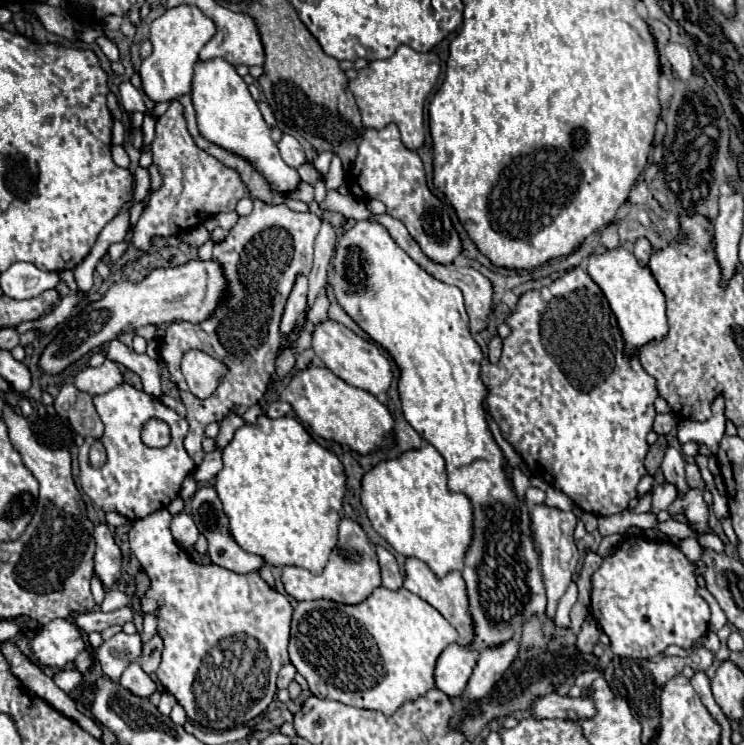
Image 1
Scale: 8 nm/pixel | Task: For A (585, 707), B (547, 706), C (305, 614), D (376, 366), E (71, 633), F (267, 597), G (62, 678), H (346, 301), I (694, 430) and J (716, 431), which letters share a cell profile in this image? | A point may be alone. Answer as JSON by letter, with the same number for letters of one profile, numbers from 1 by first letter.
{"A":1,"B":1,"C":2,"D":3,"E":4,"F":5,"G":6,"H":7,"I":8,"J":8}

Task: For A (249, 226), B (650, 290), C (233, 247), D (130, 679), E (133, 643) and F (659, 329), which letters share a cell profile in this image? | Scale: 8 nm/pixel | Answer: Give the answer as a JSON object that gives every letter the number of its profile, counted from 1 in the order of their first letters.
{"A":1,"B":2,"C":1,"D":3,"E":4,"F":2}

